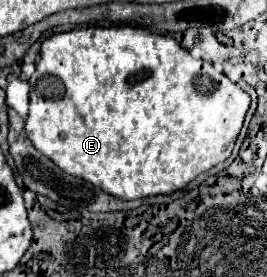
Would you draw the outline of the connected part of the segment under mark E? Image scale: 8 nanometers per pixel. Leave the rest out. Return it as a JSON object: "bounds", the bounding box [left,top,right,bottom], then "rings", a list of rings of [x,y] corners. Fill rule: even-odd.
{"bounds":[25,26,251,200],"rings":[[[89,26],[89,28],[75,28],[75,30],[61,32],[61,34],[47,38],[41,44],[41,60],[33,76],[29,78],[29,84],[31,84],[31,106],[29,106],[29,114],[25,122],[25,132],[31,144],[43,156],[53,160],[63,172],[83,178],[91,182],[93,186],[103,188],[103,192],[121,200],[137,200],[137,198],[147,198],[147,196],[157,196],[157,194],[173,194],[185,188],[199,174],[211,170],[215,164],[225,162],[231,156],[233,144],[239,136],[239,130],[243,126],[245,114],[251,104],[249,94],[241,86],[231,82],[223,72],[215,70],[213,64],[205,60],[195,60],[175,38],[153,34],[149,30],[141,30],[133,26],[111,26],[111,28]]]}

